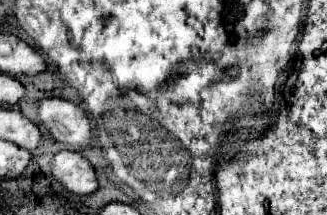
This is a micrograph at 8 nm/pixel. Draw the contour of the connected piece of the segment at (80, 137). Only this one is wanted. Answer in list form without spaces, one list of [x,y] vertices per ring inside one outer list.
[[[63,98],[41,100],[39,120],[67,148],[85,150],[91,146],[91,122],[81,106]]]

